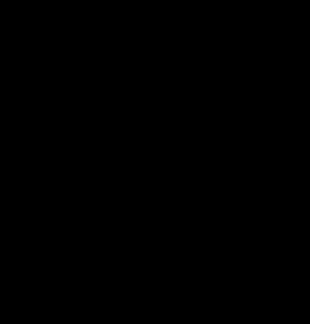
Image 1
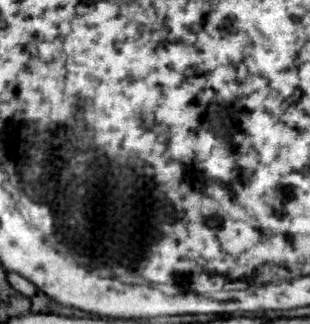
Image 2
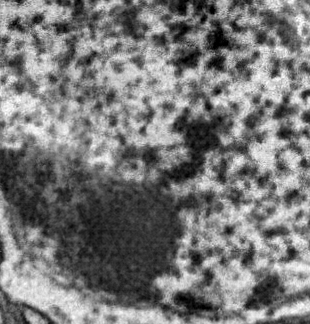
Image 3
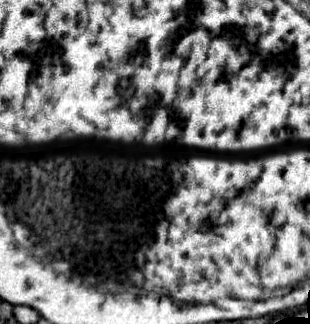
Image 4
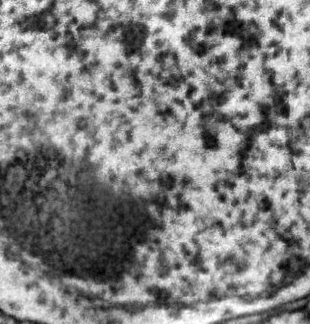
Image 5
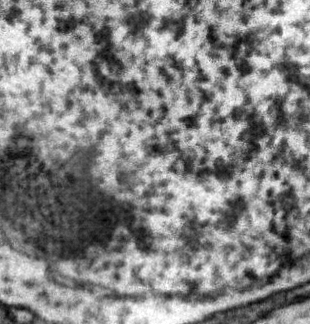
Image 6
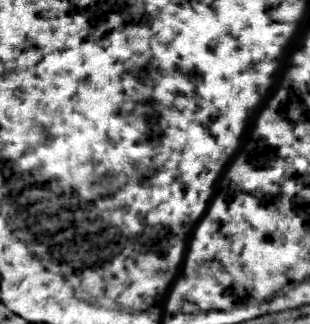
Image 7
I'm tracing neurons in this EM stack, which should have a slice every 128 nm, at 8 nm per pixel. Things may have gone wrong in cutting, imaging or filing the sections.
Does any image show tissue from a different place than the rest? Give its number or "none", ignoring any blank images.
none

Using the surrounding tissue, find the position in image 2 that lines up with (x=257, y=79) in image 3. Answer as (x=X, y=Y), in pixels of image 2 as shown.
(x=262, y=64)

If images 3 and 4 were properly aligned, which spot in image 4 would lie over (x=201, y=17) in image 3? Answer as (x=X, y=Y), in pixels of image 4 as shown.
(x=187, y=30)

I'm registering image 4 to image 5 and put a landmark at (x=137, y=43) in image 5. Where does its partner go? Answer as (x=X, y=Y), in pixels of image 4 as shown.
(x=151, y=72)

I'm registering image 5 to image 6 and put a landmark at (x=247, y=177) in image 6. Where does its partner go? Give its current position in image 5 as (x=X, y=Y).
(x=254, y=185)

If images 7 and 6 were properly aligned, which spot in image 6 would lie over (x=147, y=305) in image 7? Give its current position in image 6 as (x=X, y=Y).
(x=129, y=281)

